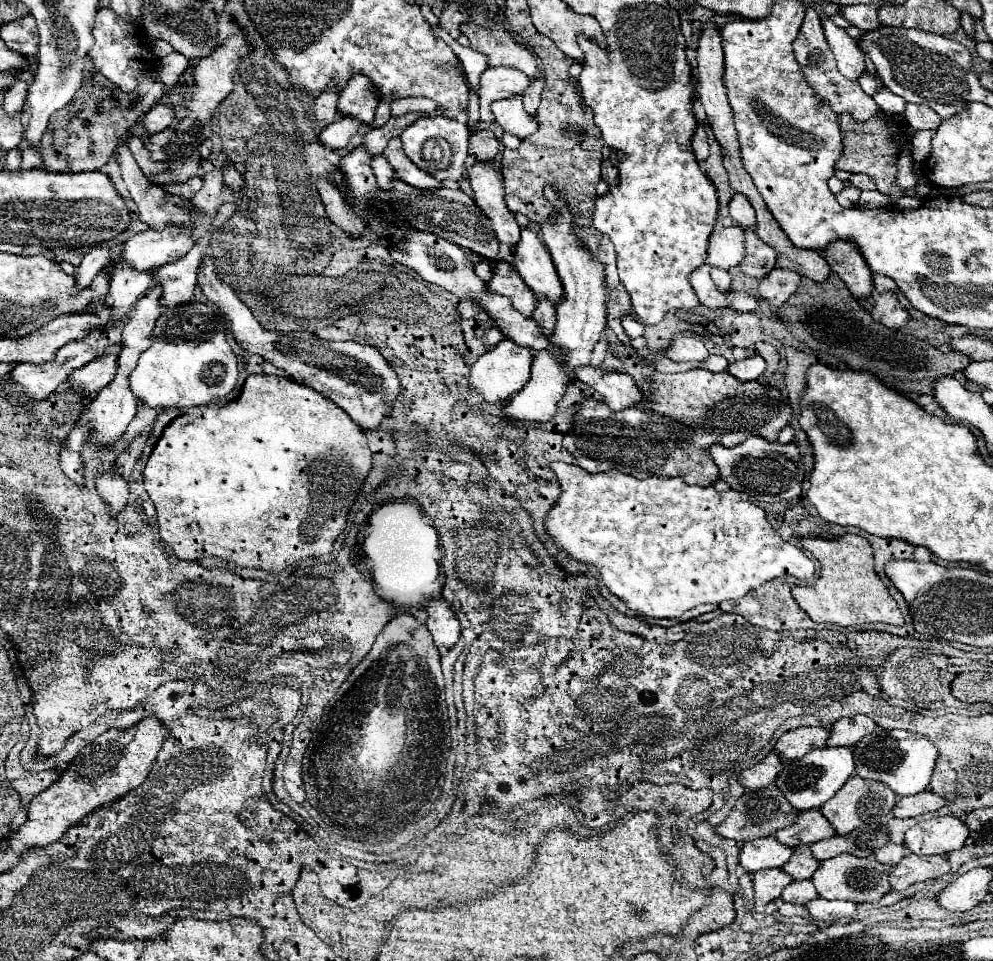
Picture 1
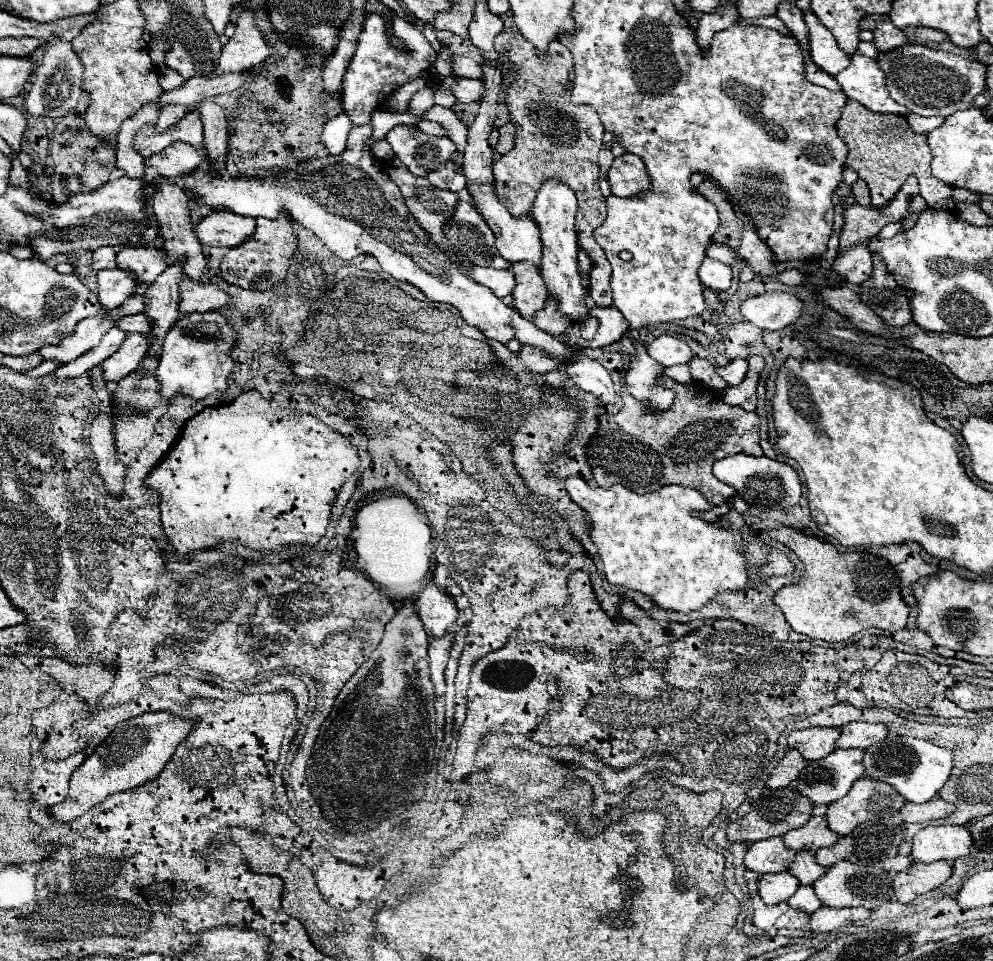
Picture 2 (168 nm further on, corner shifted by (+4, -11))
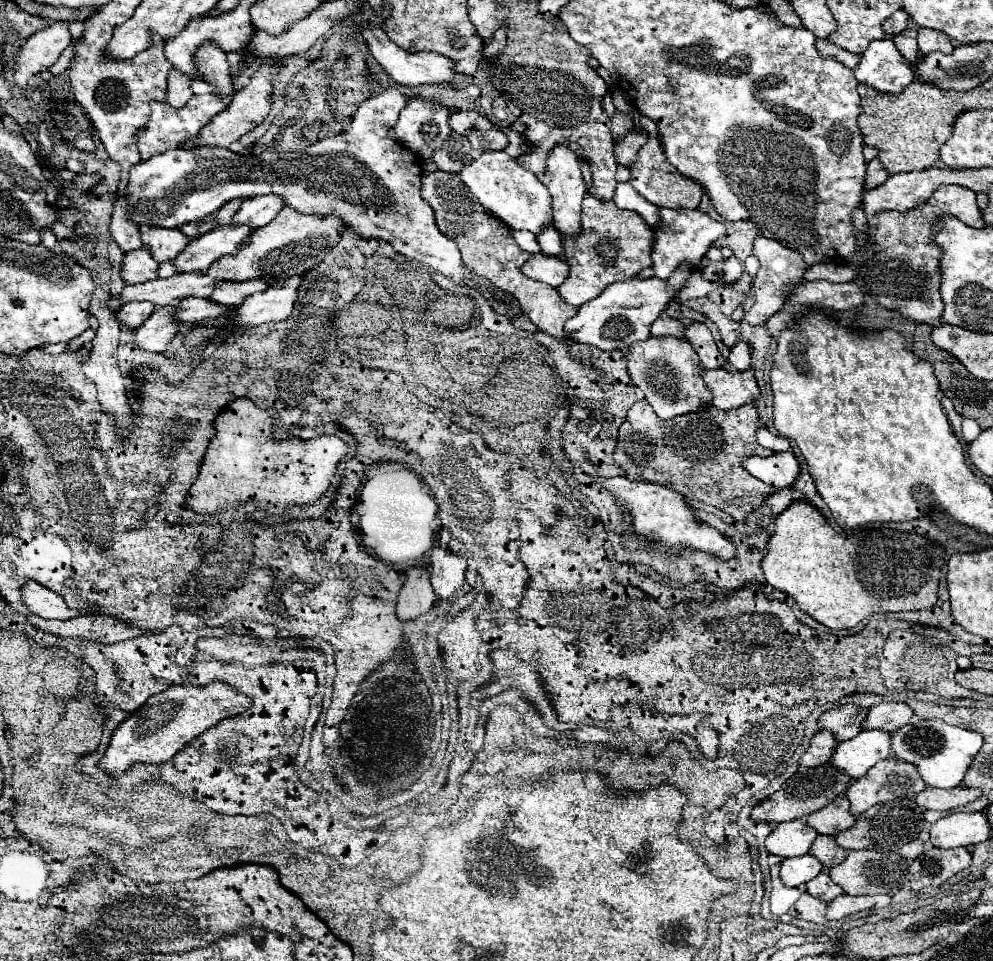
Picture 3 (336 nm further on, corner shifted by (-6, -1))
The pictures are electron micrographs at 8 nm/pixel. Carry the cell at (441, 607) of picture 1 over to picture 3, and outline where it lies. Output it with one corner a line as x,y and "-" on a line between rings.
435,546
431,558
431,584
439,600
447,600
459,592
465,582
467,560
459,552
443,546

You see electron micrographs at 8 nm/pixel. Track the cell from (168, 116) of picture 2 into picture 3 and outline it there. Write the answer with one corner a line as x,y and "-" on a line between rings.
171,68
169,80
167,80
167,102
173,108
181,108
187,104
187,100
193,96
191,92
191,78
187,74
181,74
177,68

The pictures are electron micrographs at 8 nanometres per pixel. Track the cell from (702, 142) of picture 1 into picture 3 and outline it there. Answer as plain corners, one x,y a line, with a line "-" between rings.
641,117
641,127
648,131
649,140
647,144
639,150
637,154
637,162
635,166
631,166
631,186
643,196
647,198
649,202
653,202
655,206
665,206
665,208
689,208
689,210
695,210
701,202
701,196
703,196
703,188
689,180
689,178
683,178
681,174
675,174
675,168
671,166
671,162
665,158
663,154
663,148
657,140
657,127
653,120
648,117

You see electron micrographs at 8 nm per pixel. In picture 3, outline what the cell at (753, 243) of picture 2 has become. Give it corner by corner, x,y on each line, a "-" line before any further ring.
763,236
755,238
753,254
759,258
761,268
759,268
757,276
753,278
755,304
749,308
749,312
745,312
745,322
751,324
751,326
759,326
759,324
765,324
771,314
775,314
783,308
785,294
789,294
789,286
797,286
797,284
803,282
803,274
807,270
807,264
803,262
801,254
797,254
797,250
785,248
777,240
769,240
769,238
763,238

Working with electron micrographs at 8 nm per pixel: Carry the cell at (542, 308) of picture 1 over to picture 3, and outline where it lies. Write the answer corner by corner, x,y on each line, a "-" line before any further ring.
587,192
583,198
581,234
577,238
563,238
565,262
569,262
571,272
557,290
567,304
579,308
585,302
597,298
605,286
633,278
649,268
653,264
651,248
653,230
637,212
621,210
615,206
615,202
601,202

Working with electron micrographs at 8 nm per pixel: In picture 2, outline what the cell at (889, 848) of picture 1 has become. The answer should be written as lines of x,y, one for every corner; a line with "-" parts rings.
893,856
893,858
887,858
883,860
883,870
887,872
901,872
905,868
909,868
912,860
909,856

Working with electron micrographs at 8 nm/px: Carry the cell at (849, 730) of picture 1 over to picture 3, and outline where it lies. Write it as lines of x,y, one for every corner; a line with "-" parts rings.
881,702
873,708
869,708
867,720
863,730
887,730
887,732
895,732
901,726
909,724
913,716
913,708
907,706
905,702

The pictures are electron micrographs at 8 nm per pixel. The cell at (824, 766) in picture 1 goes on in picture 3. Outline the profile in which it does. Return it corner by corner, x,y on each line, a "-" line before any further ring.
863,730
853,740
839,742
831,762
851,778
861,778
867,774
871,766
889,756
891,756
891,732

